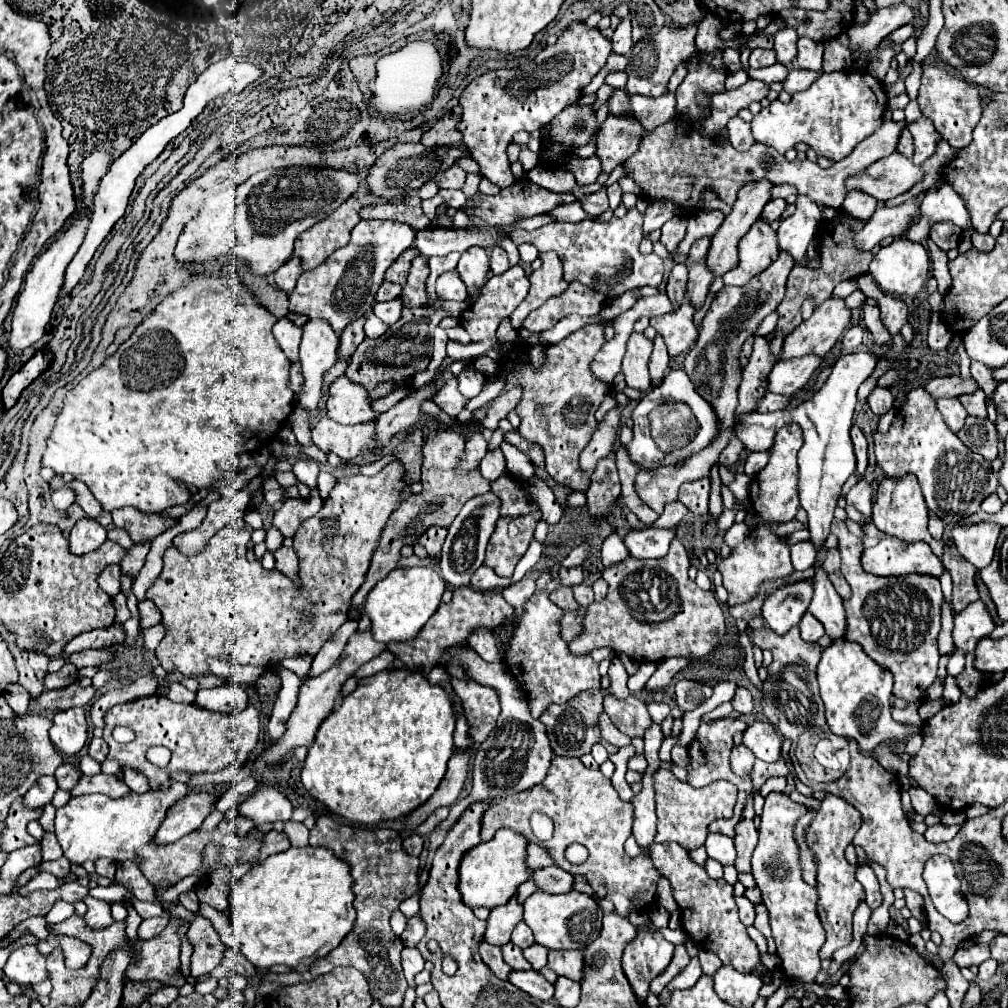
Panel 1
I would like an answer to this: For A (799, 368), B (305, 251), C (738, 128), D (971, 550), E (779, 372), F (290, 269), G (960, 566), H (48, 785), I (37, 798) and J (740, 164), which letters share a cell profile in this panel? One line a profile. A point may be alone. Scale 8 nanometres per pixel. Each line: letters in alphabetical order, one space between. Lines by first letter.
A E
B
C
D
F
G
H I
J

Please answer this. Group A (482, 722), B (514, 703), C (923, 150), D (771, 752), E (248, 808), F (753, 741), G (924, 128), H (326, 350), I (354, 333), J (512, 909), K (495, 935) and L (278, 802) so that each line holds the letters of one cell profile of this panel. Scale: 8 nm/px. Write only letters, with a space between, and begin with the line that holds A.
A
B
C G
D F
E L
H
I
J K

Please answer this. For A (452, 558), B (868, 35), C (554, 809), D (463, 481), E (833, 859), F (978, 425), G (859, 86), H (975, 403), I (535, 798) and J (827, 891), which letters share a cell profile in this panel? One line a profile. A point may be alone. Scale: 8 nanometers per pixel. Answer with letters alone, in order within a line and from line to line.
A
B
C I
D
E J
F
G
H

